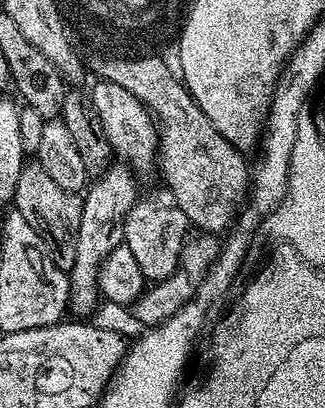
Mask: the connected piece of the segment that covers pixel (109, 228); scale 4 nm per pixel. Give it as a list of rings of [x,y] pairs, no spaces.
[[[122,162],[112,163],[102,169],[99,176],[88,183],[82,193],[83,209],[81,210],[81,226],[77,230],[77,258],[73,262],[69,273],[71,282],[71,299],[69,308],[76,317],[86,317],[86,312],[95,308],[95,303],[100,303],[101,293],[99,291],[99,267],[101,262],[109,254],[109,250],[115,250],[117,246],[124,243],[123,227],[126,215],[137,199],[135,192],[136,173]]]

